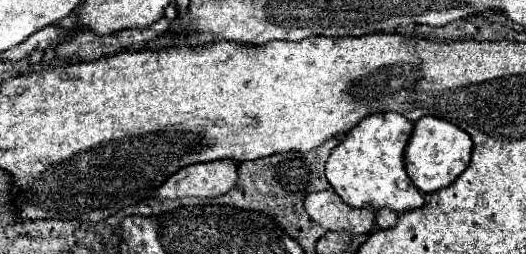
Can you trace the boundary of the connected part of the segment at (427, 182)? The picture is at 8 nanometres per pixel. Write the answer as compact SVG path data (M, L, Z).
M427 115L415 123L415 131L405 149L405 169L415 187L419 187L419 191L433 193L451 185L465 171L471 157L471 149L473 141L463 129L445 119Z

